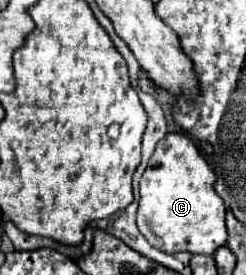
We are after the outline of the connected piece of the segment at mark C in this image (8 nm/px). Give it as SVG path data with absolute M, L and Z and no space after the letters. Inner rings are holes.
M172 132L166 134L150 162L148 168L140 180L140 208L136 214L138 228L142 236L158 250L164 250L168 254L176 252L190 252L190 254L214 254L214 250L222 244L226 244L228 232L226 232L226 206L222 198L214 190L216 184L216 174L208 166L208 162L202 158L194 142L184 134L184 132Z

